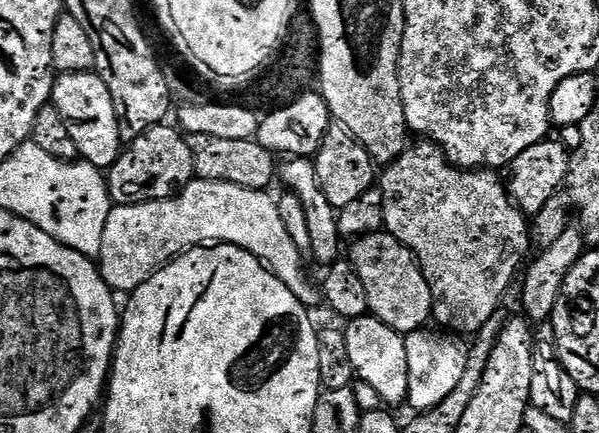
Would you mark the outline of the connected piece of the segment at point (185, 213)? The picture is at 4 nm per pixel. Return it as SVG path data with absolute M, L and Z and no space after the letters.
M195 178L178 195L171 196L168 200L111 207L108 222L104 222L104 242L97 257L106 285L115 293L129 294L135 292L144 282L148 282L148 278L152 278L152 274L156 274L165 264L169 264L182 253L189 252L191 248L235 244L262 261L276 278L280 278L280 282L284 282L284 286L288 286L288 290L292 290L292 294L296 294L301 304L306 305L307 309L314 310L317 304L323 303L321 291L316 287L315 281L314 284L310 281L310 276L306 273L306 264L302 261L305 260L304 253L298 249L296 242L292 242L288 229L280 219L278 201L273 195L270 197L270 194L266 190L257 192L235 184Z

